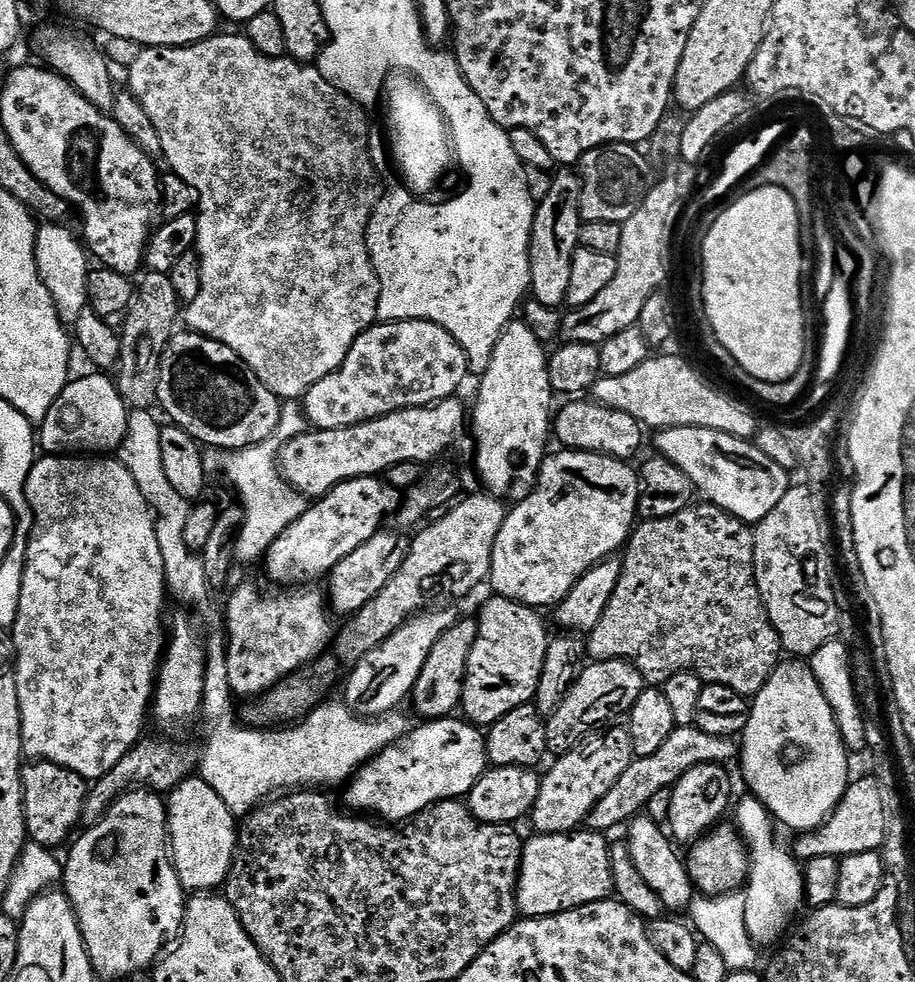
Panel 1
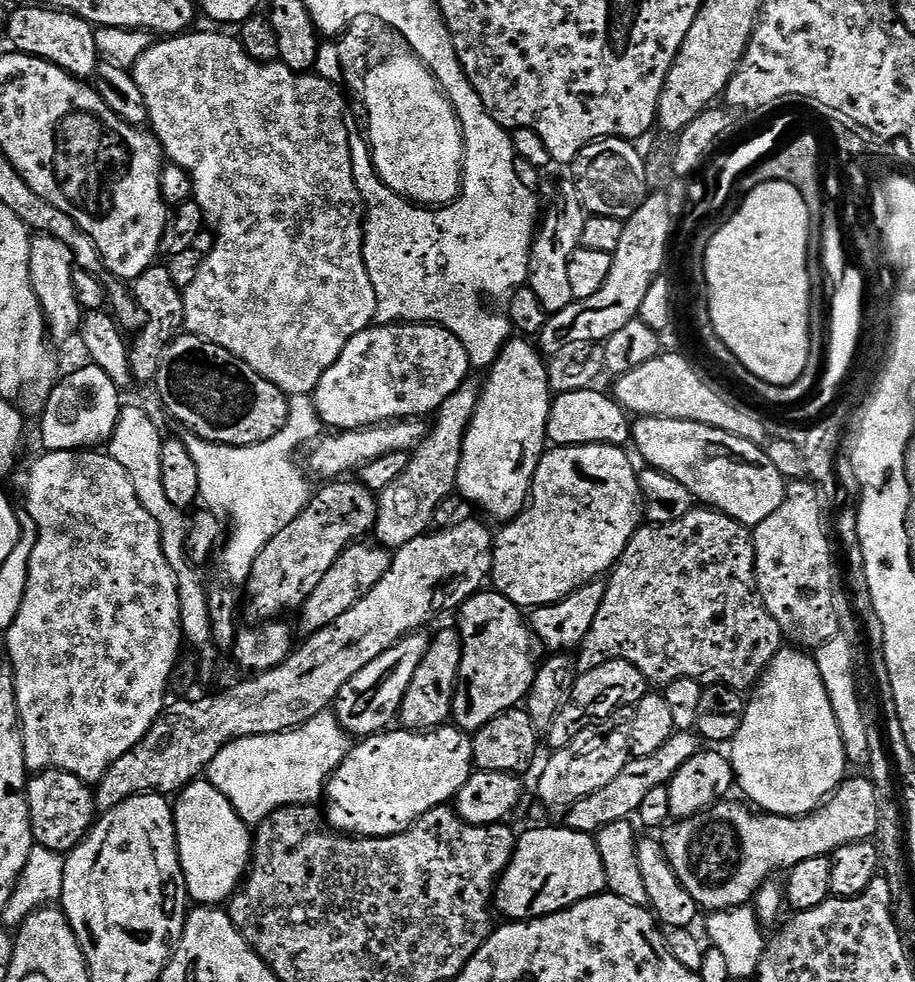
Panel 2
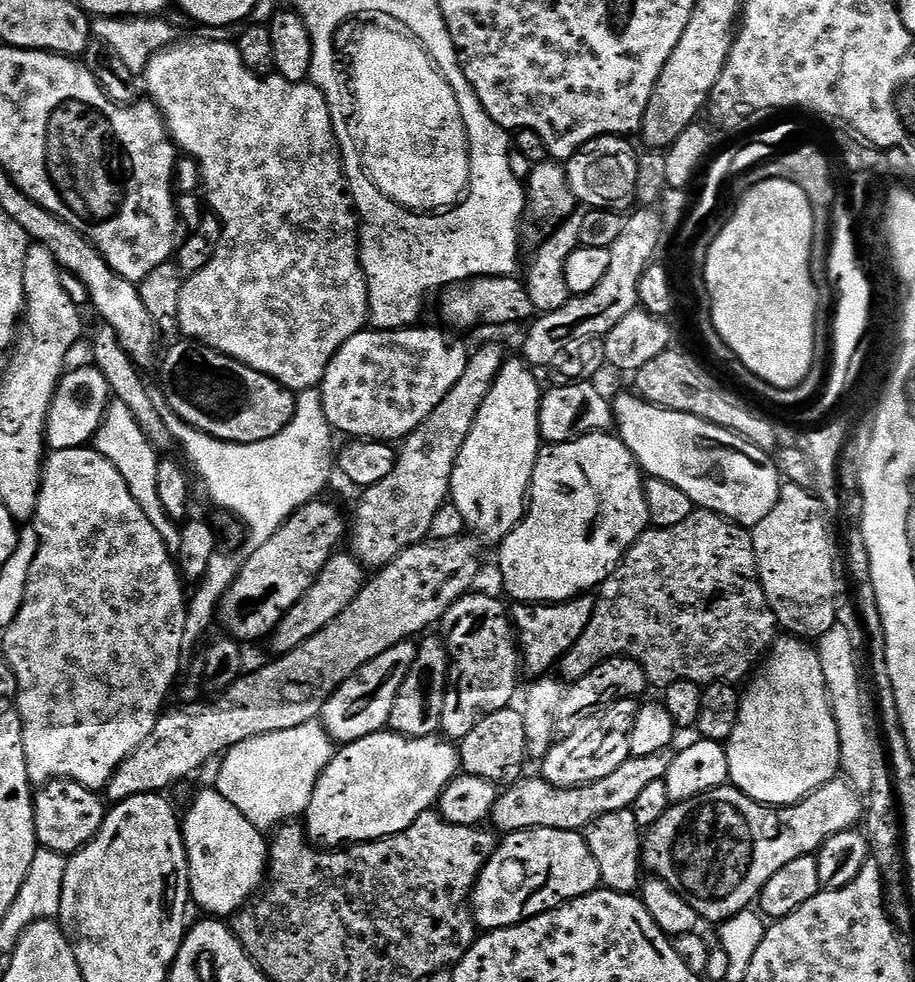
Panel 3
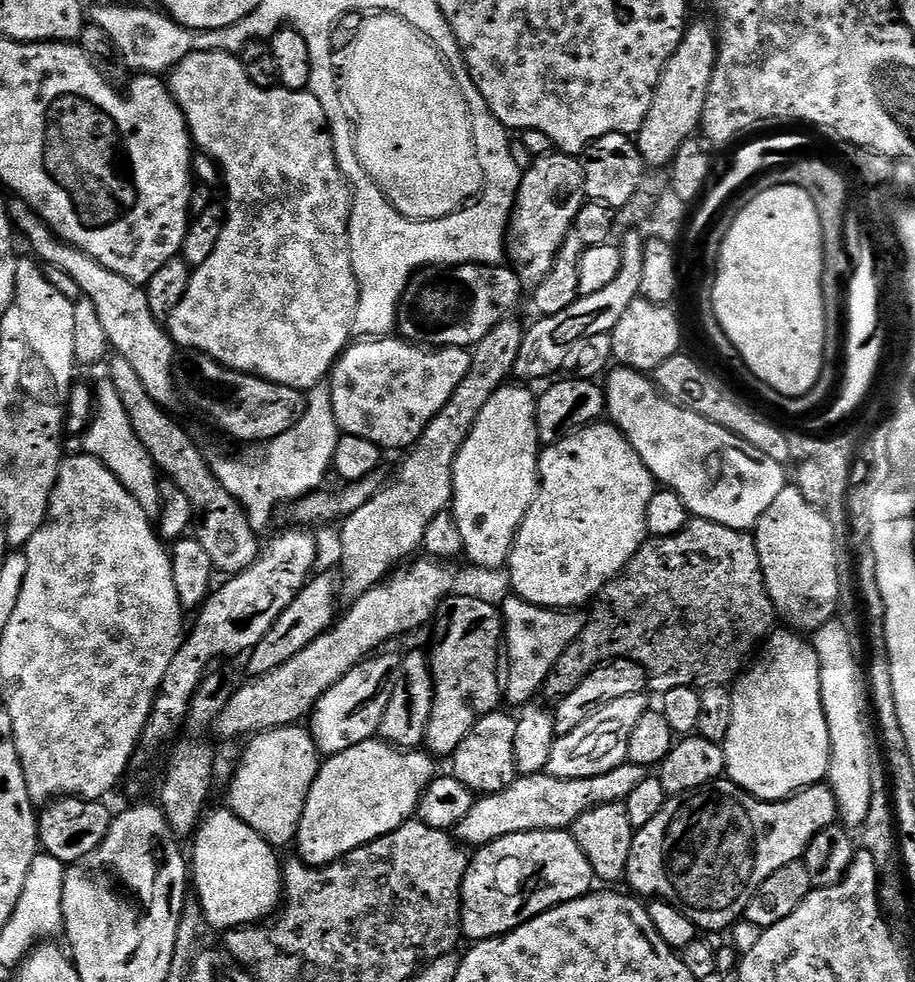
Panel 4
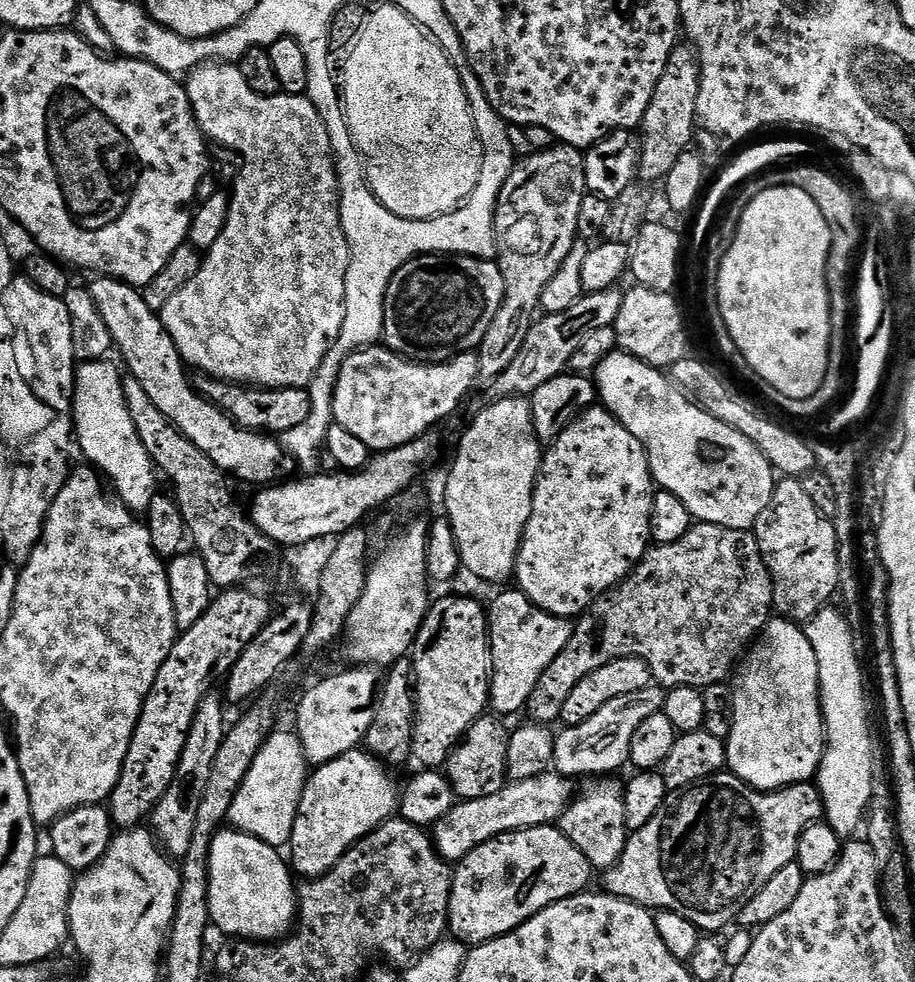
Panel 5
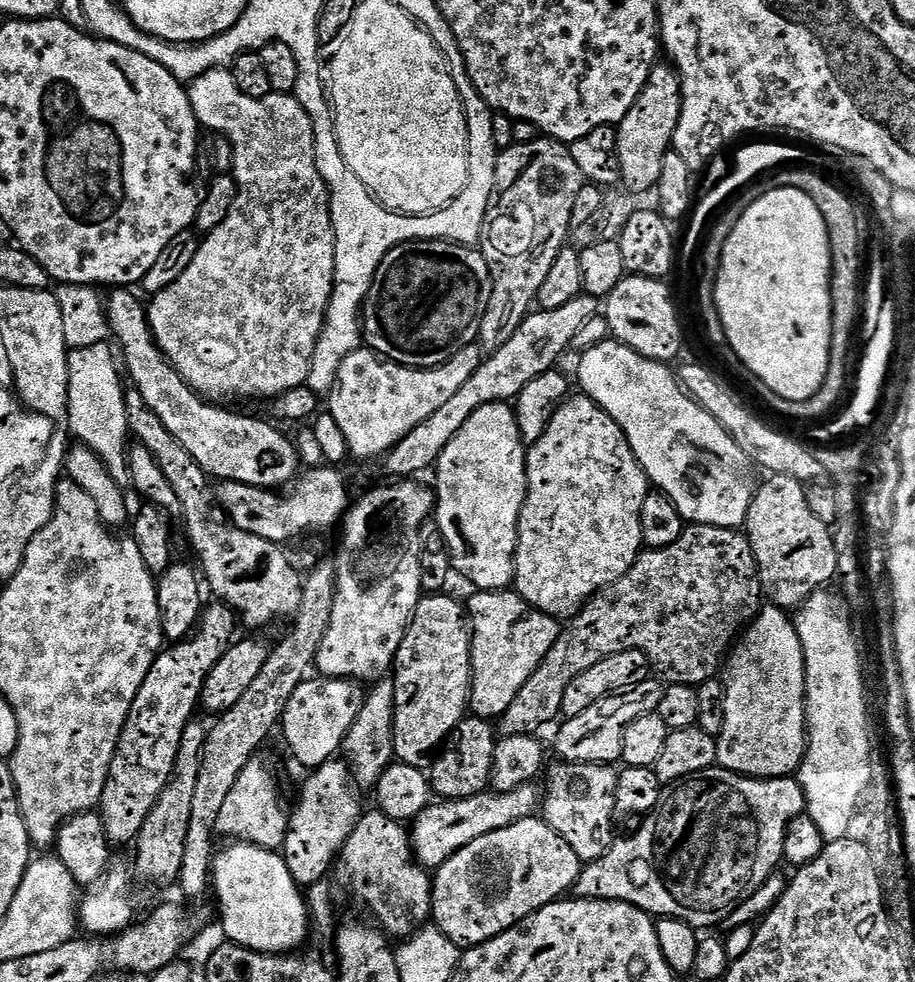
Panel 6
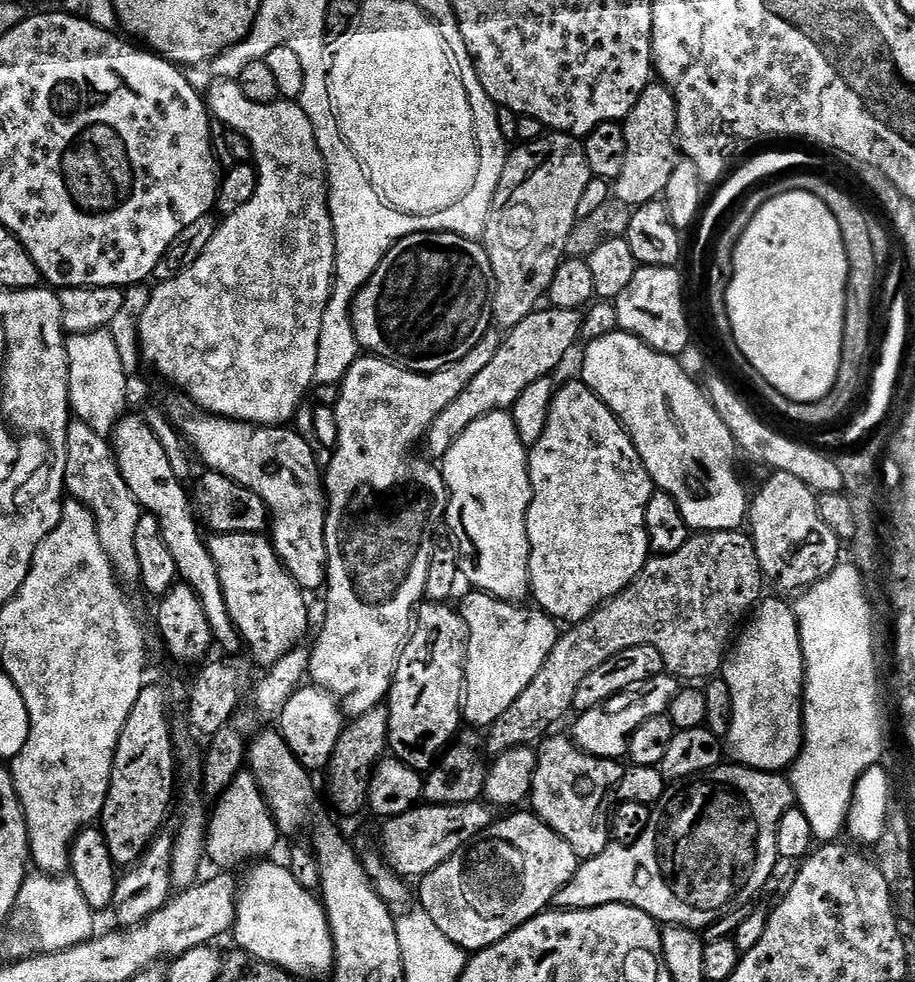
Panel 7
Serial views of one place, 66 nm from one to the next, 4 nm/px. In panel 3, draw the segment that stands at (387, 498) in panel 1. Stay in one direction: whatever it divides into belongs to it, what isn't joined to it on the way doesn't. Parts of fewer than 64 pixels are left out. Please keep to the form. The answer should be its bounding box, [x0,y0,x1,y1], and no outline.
[218,500,346,642]

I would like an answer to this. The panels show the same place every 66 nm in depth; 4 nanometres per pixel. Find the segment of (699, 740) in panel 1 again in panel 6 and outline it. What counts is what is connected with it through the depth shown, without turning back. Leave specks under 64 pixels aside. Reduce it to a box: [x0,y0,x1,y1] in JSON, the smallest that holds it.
[410,783,542,870]

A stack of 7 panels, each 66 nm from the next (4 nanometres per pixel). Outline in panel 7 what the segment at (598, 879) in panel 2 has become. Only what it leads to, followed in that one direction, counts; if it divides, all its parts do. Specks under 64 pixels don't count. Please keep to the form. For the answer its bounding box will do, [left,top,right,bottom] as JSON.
[419,810,578,954]

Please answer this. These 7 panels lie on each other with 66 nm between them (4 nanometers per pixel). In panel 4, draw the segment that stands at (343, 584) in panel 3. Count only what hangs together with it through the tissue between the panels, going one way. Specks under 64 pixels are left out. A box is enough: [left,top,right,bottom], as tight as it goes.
[247,571,338,677]

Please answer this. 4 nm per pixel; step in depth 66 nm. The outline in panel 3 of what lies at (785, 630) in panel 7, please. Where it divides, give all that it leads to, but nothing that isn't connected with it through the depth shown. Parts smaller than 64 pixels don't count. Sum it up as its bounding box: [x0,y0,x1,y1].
[726,635,841,806]

